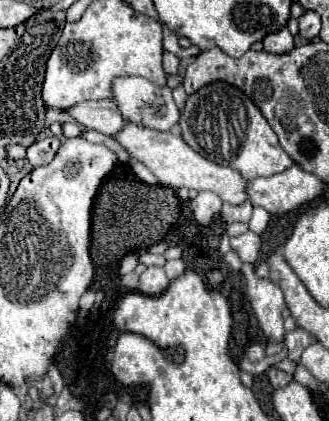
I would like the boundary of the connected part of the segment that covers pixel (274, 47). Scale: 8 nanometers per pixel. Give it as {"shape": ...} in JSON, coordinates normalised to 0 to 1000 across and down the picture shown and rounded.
{"shape":[[[857,67],[851,76],[833,76],[833,81],[802,86],[796,105],[802,105],[802,119],[809,124],[863,128],[863,124],[881,124],[894,114],[894,86],[875,76],[875,67]]]}

